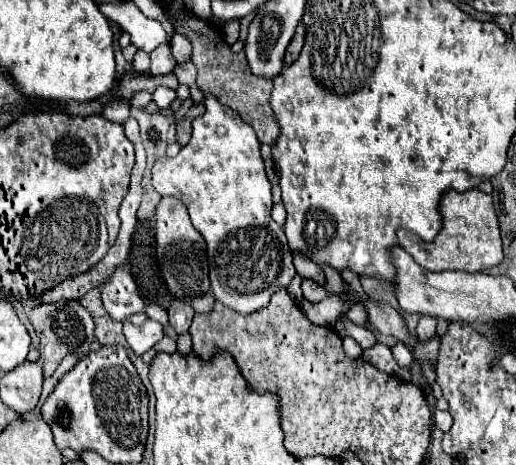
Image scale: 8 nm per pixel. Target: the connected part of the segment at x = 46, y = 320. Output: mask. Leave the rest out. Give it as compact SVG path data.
M59 300L53 304L37 304L31 312L29 312L29 320L37 332L37 336L41 338L41 364L43 364L43 376L49 378L53 376L55 368L61 364L61 360L71 354L77 352L81 358L85 354L89 354L89 346L93 342L93 320L89 316L89 312L81 306L79 300Z

